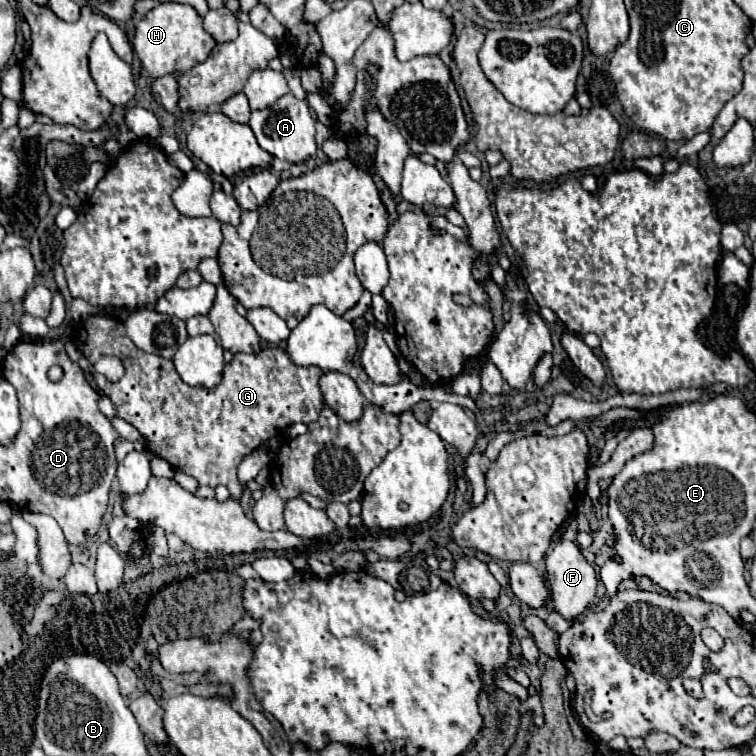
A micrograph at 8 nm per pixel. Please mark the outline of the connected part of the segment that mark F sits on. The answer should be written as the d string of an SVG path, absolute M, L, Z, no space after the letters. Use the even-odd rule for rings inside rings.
M560 540L546 556L546 574L554 594L554 610L558 610L566 620L576 618L586 610L586 606L596 598L598 578L594 566L582 556L578 544L570 540Z

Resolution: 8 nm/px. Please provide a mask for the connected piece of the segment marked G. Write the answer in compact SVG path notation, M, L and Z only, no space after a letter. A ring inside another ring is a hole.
M90 314L78 332L76 346L82 348L82 354L94 364L100 356L116 356L124 364L124 376L118 382L110 382L104 374L94 374L94 382L102 394L106 394L114 406L116 416L124 418L132 426L138 428L138 432L144 436L148 450L164 458L172 464L174 470L186 472L188 476L196 478L198 484L206 484L216 488L218 484L224 484L230 490L232 498L240 498L244 492L244 486L236 478L236 468L244 456L254 452L262 442L274 438L276 432L288 428L294 422L304 422L308 416L308 424L318 420L320 410L324 408L322 392L318 386L318 380L322 376L322 370L318 366L296 366L288 352L282 348L266 348L258 354L234 354L232 362L224 368L224 378L214 388L192 388L178 376L172 360L166 360L158 354L142 352L134 346L134 342L126 336L124 324L114 316L102 316L102 314Z

